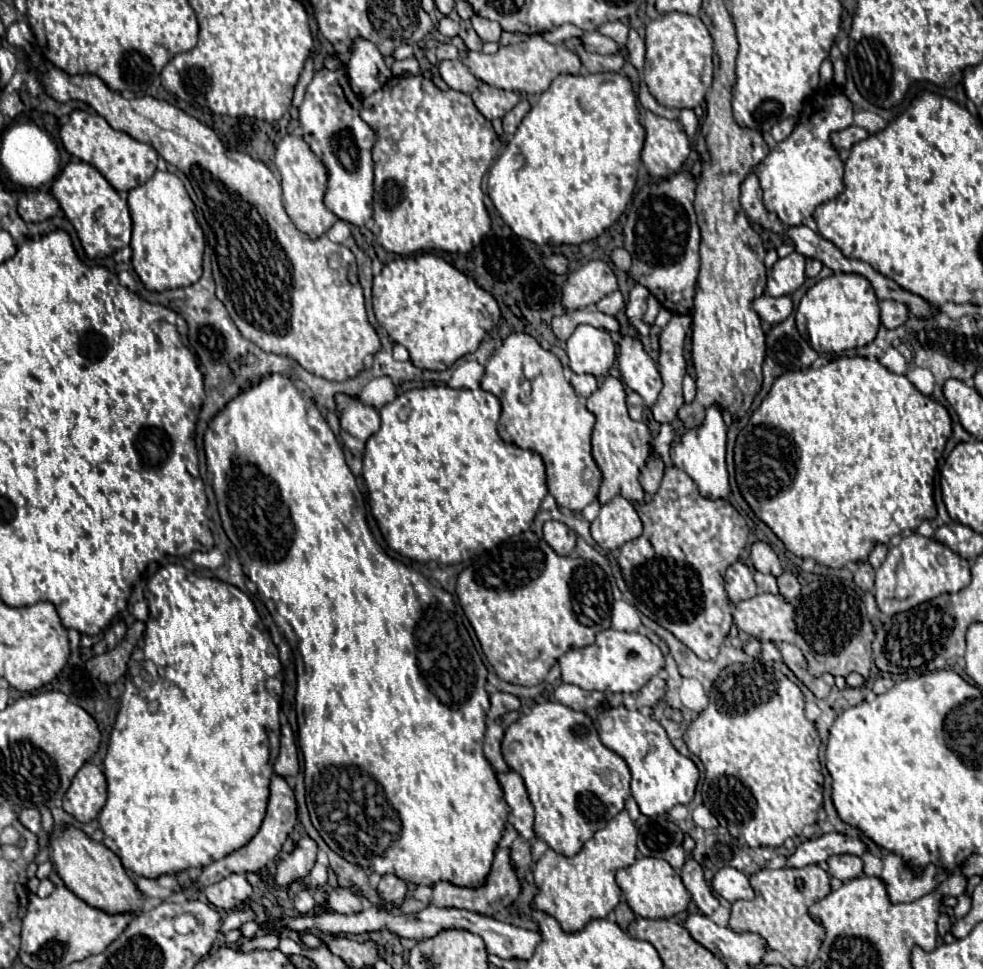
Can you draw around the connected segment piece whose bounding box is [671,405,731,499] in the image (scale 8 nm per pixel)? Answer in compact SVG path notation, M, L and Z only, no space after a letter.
M709 407L705 421L697 429L689 429L681 435L679 443L671 445L671 459L675 467L685 471L697 485L703 497L707 499L727 499L731 487L729 487L729 473L725 467L725 433L727 427L723 423L719 407Z

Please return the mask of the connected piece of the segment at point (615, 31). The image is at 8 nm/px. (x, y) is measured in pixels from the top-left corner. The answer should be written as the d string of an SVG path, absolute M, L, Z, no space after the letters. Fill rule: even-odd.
M615 21L615 23L605 23L599 31L601 31L603 35L611 37L615 43L619 43L619 47L625 47L625 45L627 45L629 27L625 27L623 23L619 23L619 21Z

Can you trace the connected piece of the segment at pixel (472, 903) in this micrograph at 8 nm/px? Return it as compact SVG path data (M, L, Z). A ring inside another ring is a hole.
M497 849L495 851L495 859L493 859L493 867L485 879L483 885L479 887L459 887L447 881L437 881L431 885L433 889L433 897L431 897L431 905L435 907L457 907L457 909L467 909L467 911L475 911L481 915L495 915L501 909L509 907L517 895L519 895L519 879L515 875L515 871L511 869L509 863L509 851L507 849Z

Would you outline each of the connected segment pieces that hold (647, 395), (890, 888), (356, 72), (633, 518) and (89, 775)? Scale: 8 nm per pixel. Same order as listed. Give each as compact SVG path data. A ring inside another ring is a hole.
M623 337L617 361L625 385L643 397L645 409L653 409L663 383L653 359L643 351L643 345L637 339Z
M883 853L883 873L879 875L883 879L887 895L891 903L911 903L921 899L923 895L933 893L941 881L947 879L947 871L929 865L923 875L913 875L901 857L893 853Z
M363 37L353 39L351 57L345 65L347 65L351 87L355 95L359 95L361 99L375 93L391 77L391 71L385 65L379 49Z
M621 495L613 497L601 507L597 519L591 523L591 535L597 545L607 551L619 549L623 543L637 539L641 535L641 521L635 507Z
M85 763L63 797L63 809L81 823L93 821L107 801L107 781L95 763Z

